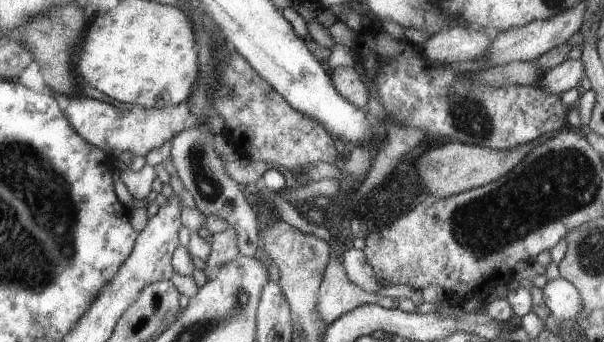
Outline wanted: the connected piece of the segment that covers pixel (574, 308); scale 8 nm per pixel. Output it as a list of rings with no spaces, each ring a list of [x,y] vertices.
[[[566,279],[549,280],[542,289],[546,306],[559,321],[575,320],[583,309],[583,298],[575,284]]]

